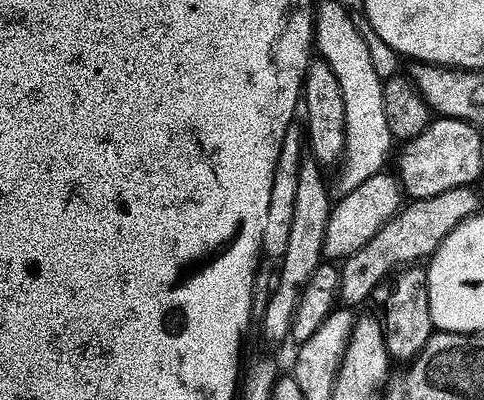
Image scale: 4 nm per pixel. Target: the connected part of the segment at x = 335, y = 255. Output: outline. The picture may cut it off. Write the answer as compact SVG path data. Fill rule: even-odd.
M379 173L370 177L360 188L331 208L328 227L332 231L329 260L337 261L355 255L364 250L388 223L399 216L406 203L402 184L395 174Z

